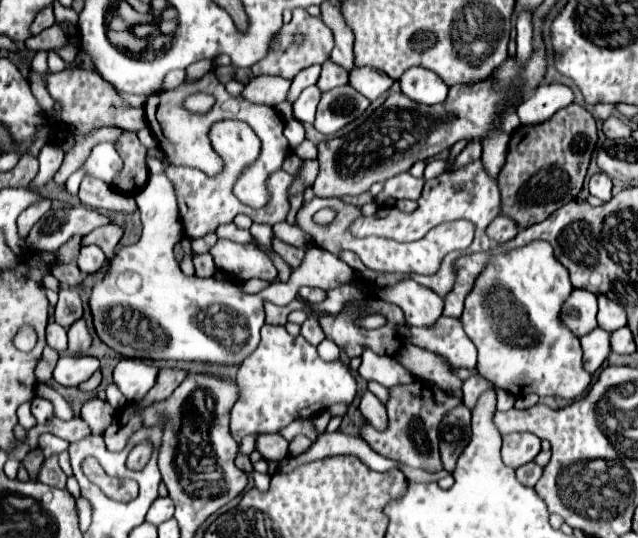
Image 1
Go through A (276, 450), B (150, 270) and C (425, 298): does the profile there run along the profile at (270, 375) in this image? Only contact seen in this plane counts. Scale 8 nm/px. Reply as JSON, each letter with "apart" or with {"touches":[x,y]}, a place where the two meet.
{"A":{"touches":[269,433]},"B":{"touches":[257,344]},"C":"apart"}

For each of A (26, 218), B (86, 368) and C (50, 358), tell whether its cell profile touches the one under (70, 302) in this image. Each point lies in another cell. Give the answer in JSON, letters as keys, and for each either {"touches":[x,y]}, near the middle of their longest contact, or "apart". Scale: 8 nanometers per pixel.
{"A":"apart","B":"apart","C":"apart"}

